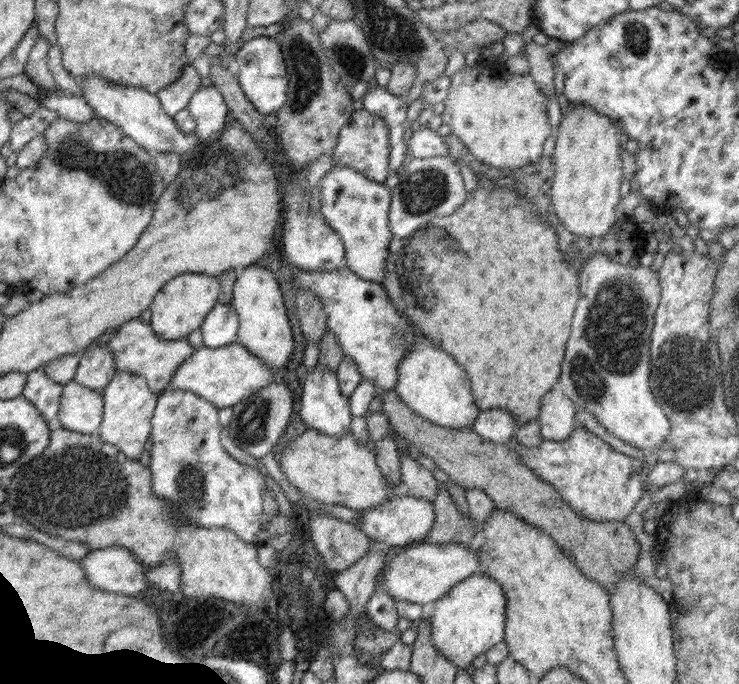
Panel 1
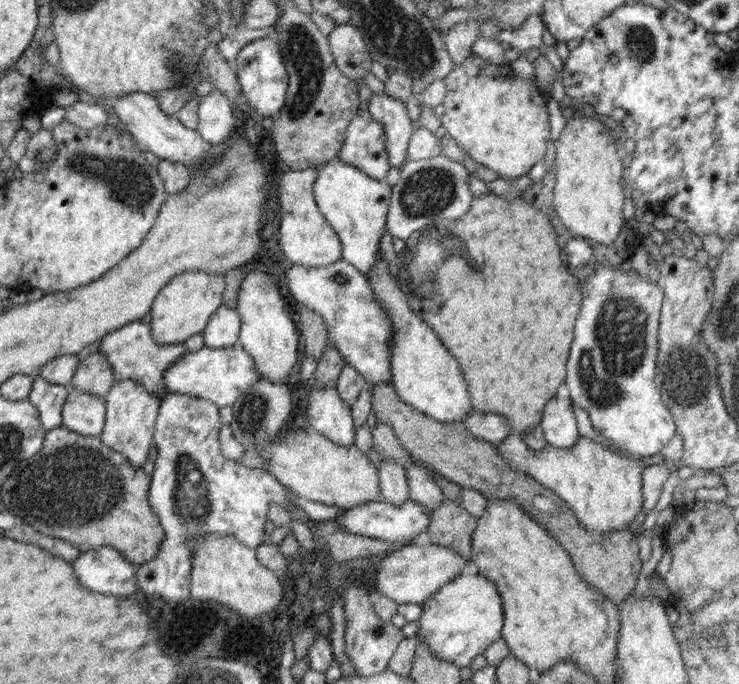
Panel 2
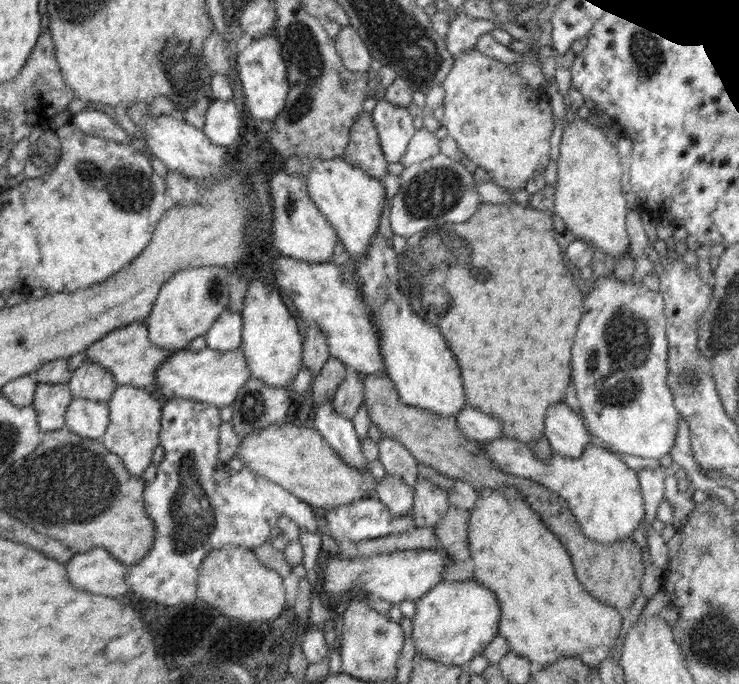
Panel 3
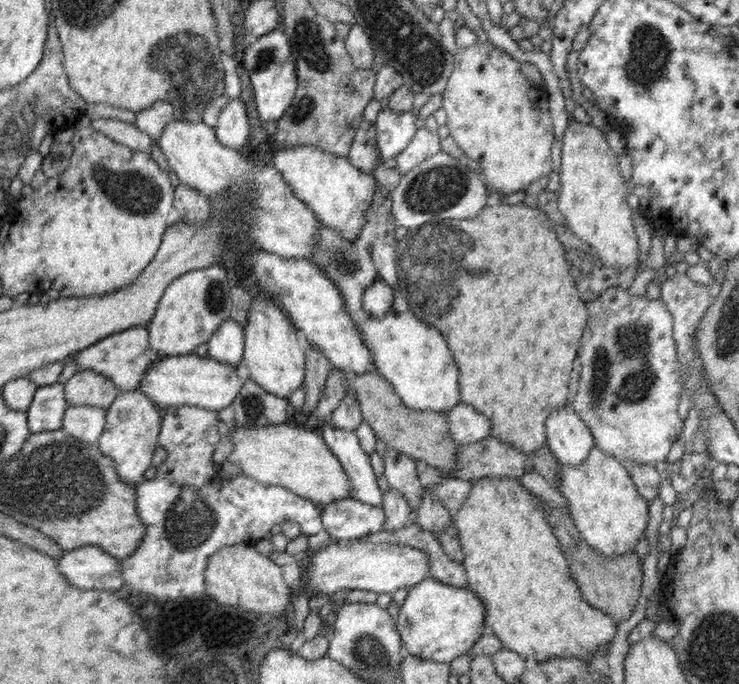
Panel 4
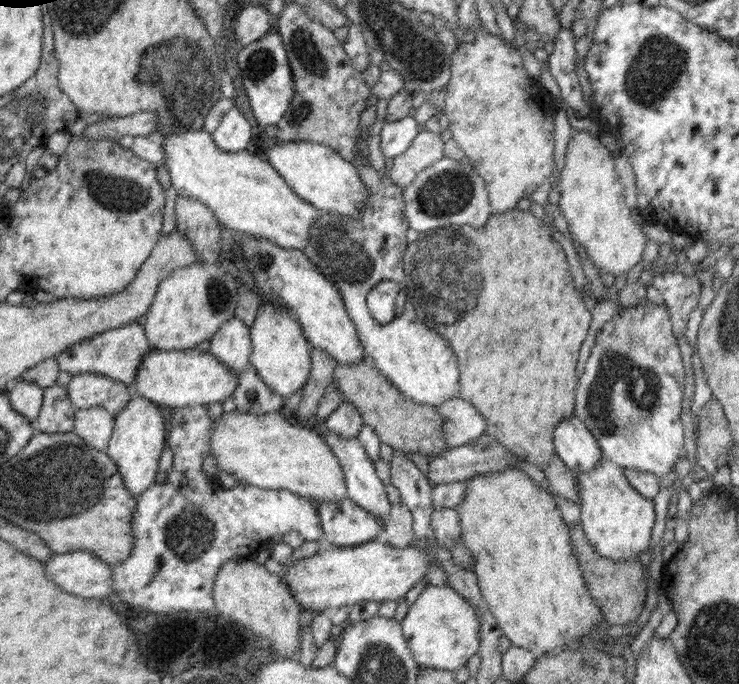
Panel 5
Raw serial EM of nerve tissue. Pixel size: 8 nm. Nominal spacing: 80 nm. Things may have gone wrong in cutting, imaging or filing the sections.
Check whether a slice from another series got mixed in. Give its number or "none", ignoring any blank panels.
none

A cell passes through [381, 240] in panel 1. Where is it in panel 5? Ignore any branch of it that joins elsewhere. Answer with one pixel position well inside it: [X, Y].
[332, 185]

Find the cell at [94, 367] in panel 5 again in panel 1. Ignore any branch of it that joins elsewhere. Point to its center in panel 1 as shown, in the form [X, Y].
[137, 350]

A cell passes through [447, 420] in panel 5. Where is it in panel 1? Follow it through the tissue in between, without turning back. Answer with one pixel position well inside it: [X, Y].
[497, 425]

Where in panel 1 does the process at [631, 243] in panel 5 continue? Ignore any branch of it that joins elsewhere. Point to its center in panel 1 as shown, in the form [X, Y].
[586, 194]

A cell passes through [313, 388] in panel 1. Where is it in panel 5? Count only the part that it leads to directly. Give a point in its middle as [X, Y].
[364, 487]

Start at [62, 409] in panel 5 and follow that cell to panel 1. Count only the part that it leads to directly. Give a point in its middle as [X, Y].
[39, 390]

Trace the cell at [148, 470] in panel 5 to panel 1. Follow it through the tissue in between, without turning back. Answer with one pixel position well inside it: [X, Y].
[128, 403]

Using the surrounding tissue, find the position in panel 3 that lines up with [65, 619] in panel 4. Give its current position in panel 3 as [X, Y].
[61, 625]

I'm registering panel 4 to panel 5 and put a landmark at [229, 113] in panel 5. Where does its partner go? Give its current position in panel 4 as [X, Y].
[235, 110]

